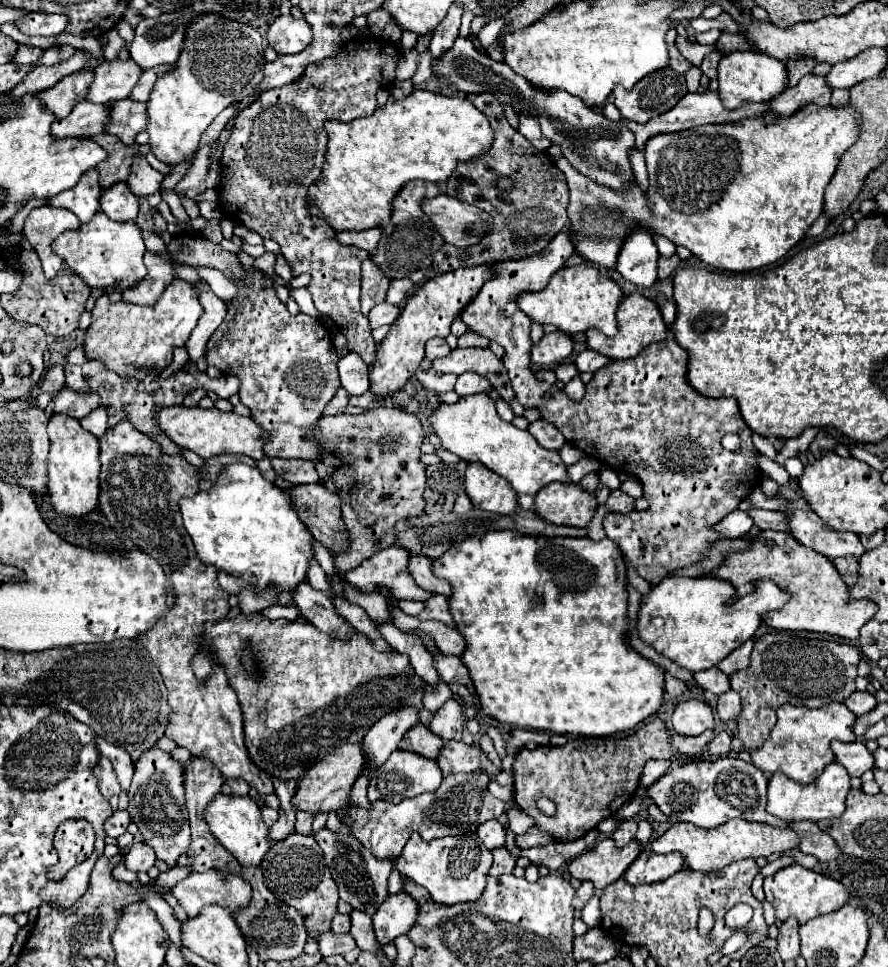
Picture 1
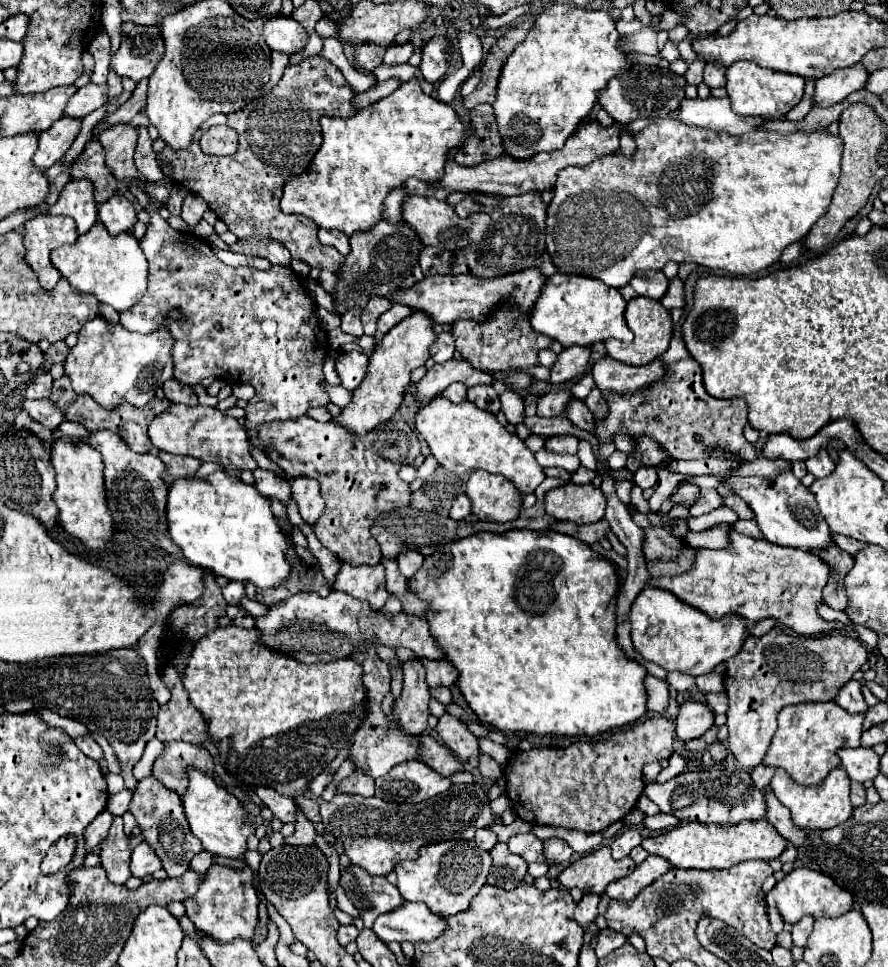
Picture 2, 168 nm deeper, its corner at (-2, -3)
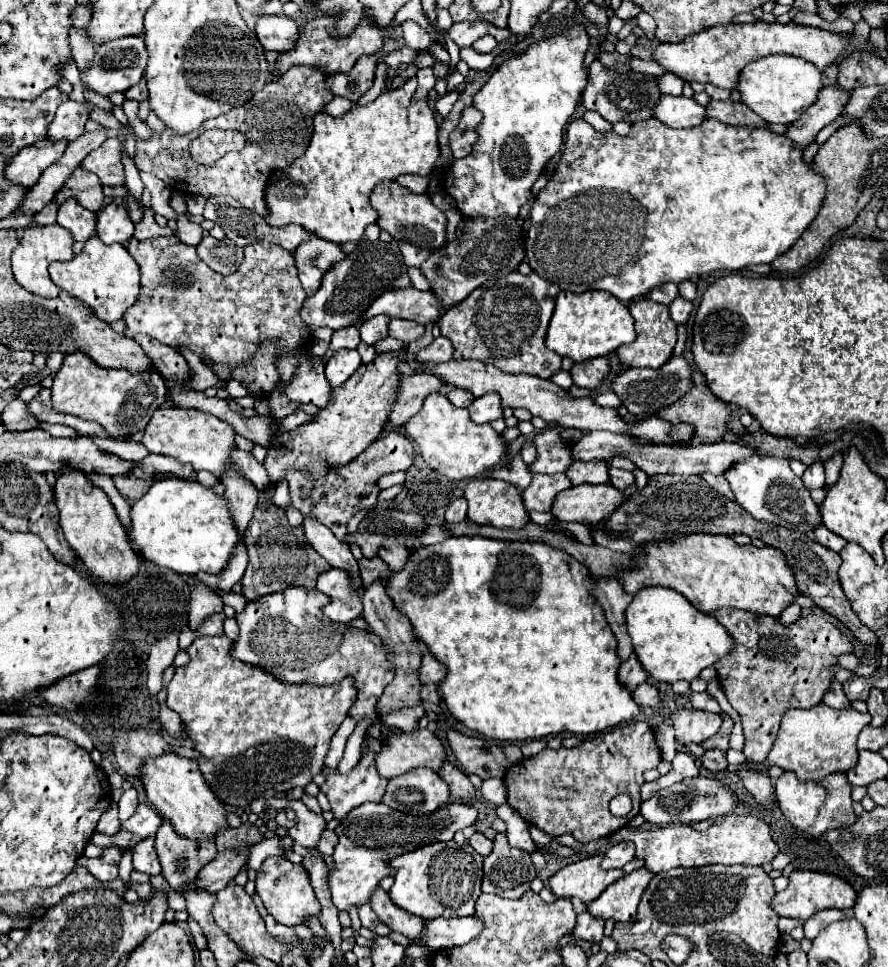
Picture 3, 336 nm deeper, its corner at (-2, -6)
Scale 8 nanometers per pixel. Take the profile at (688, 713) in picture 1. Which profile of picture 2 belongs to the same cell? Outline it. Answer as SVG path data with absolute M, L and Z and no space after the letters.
M686 700L680 706L680 714L676 718L676 736L682 742L700 738L712 726L714 726L714 712L706 704Z

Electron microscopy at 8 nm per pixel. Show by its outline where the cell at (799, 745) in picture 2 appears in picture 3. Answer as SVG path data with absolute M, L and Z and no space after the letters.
M820 703L810 709L788 709L782 717L778 737L768 755L768 763L796 773L800 781L822 781L830 773L848 771L852 765L856 765L856 739L868 723L868 713L858 713L852 707L832 709Z

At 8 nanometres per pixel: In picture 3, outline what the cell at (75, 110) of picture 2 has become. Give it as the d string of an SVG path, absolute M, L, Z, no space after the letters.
M70 99L70 101L62 103L56 111L54 121L48 127L48 139L50 141L60 141L60 139L74 141L74 139L78 139L84 133L84 125L90 117L92 107L94 105L88 101L78 103L78 101Z

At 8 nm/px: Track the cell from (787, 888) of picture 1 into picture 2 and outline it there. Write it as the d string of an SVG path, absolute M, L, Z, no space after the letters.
M794 868L790 874L786 874L768 892L766 900L768 900L768 906L778 908L778 912L784 918L784 922L788 922L788 924L796 924L798 920L802 920L802 916L836 918L836 916L842 916L848 910L852 910L852 896L850 896L850 892L842 890L830 876L826 876L822 872L808 870L808 868Z

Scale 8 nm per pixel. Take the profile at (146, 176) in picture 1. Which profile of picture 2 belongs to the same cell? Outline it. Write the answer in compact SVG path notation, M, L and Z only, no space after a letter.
M138 126L138 142L136 142L136 152L134 152L134 164L148 178L148 182L156 182L164 176L158 162L156 162L154 150L152 150L152 138L148 136L148 130L144 126Z

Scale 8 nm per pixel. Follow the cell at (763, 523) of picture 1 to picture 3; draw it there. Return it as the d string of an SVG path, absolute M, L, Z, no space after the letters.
M704 473L702 479L704 479L706 483L710 483L716 491L720 491L724 497L728 497L730 501L734 499L734 493L732 493L732 489L730 489L730 485L728 485L728 481L726 481L724 475L710 475L710 473Z

